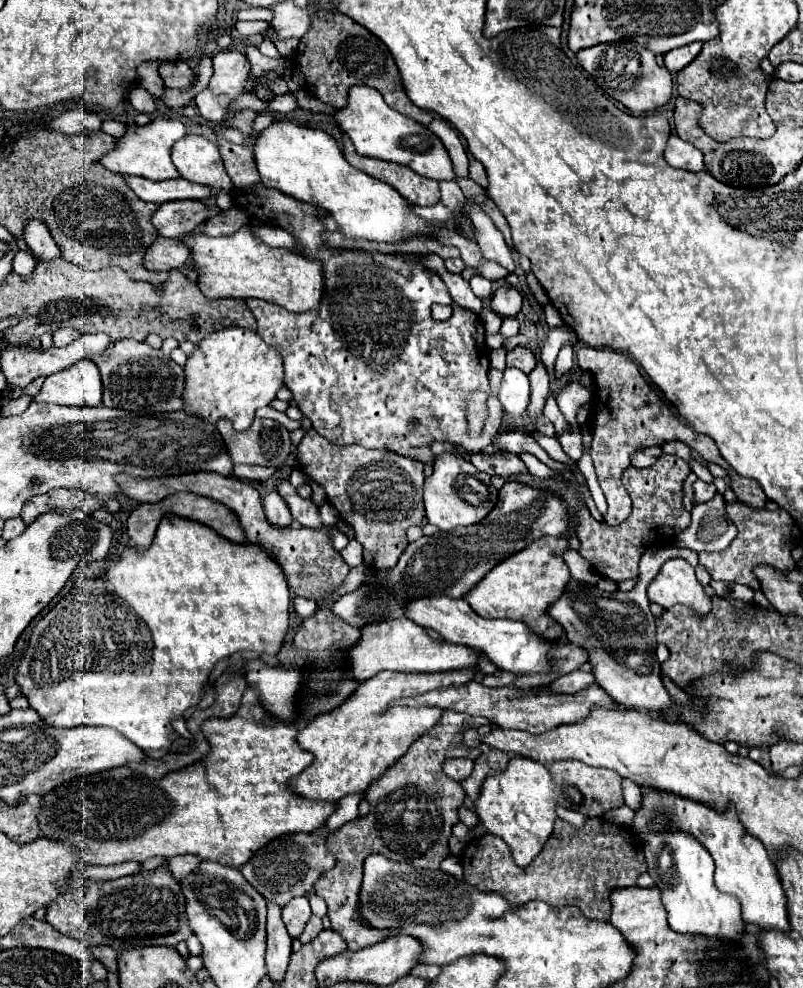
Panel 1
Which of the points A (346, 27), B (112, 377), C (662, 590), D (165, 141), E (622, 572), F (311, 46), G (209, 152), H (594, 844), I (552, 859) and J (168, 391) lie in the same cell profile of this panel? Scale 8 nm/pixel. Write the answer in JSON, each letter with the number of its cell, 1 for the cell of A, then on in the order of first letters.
{"A":1,"B":2,"C":3,"D":4,"E":5,"F":1,"G":6,"H":7,"I":7,"J":2}

